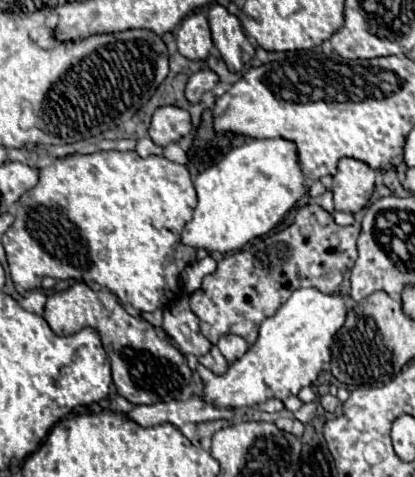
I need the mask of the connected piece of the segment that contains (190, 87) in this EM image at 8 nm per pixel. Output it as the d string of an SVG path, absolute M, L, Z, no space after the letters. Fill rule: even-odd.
M205 69L205 71L199 71L199 73L193 73L187 81L187 87L185 87L185 97L191 105L197 105L201 103L201 95L205 91L211 91L215 87L215 83L219 81L219 77L211 71L211 69Z

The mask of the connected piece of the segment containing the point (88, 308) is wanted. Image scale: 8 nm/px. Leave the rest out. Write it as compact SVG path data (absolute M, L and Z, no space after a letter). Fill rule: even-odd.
M75 283L67 291L53 293L47 299L43 317L57 335L71 335L83 327L95 327L109 355L117 393L129 403L169 403L181 399L183 389L191 383L191 369L187 367L183 353L165 337L159 337L151 323L139 323L139 319L131 317L109 289L93 291L85 283Z

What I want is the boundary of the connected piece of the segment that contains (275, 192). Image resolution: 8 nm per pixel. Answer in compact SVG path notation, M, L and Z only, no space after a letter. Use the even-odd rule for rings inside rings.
M253 139L241 147L231 149L219 163L211 165L195 179L195 189L199 203L195 207L193 219L183 229L181 239L185 245L203 247L211 253L239 251L251 239L273 231L279 223L285 221L293 205L309 191L305 185L305 175L299 167L297 147L289 139Z

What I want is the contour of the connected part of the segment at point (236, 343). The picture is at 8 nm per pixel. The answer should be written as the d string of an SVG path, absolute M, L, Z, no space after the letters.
M225 335L225 337L219 339L217 347L219 347L219 351L223 353L223 357L225 357L229 363L233 363L235 359L241 359L241 357L247 353L247 347L249 347L249 345L247 345L245 339L241 339L241 337L237 337L237 335Z

